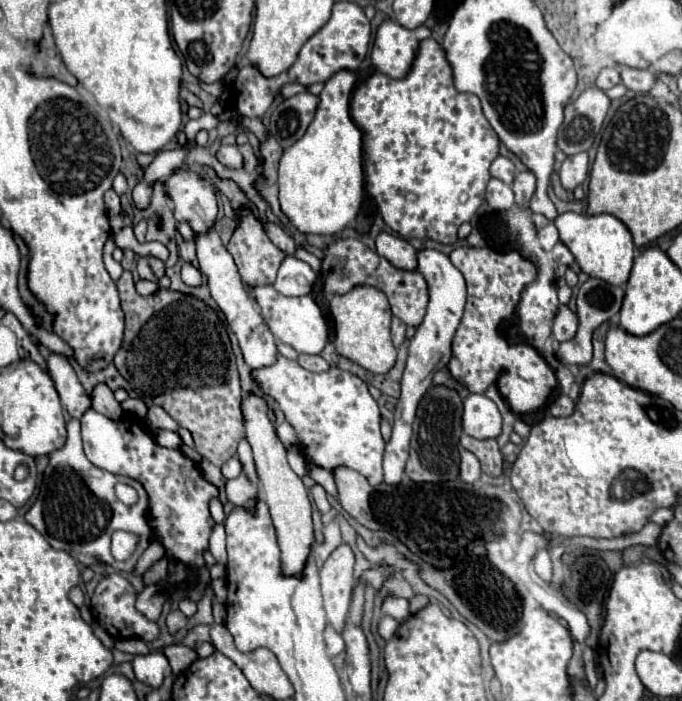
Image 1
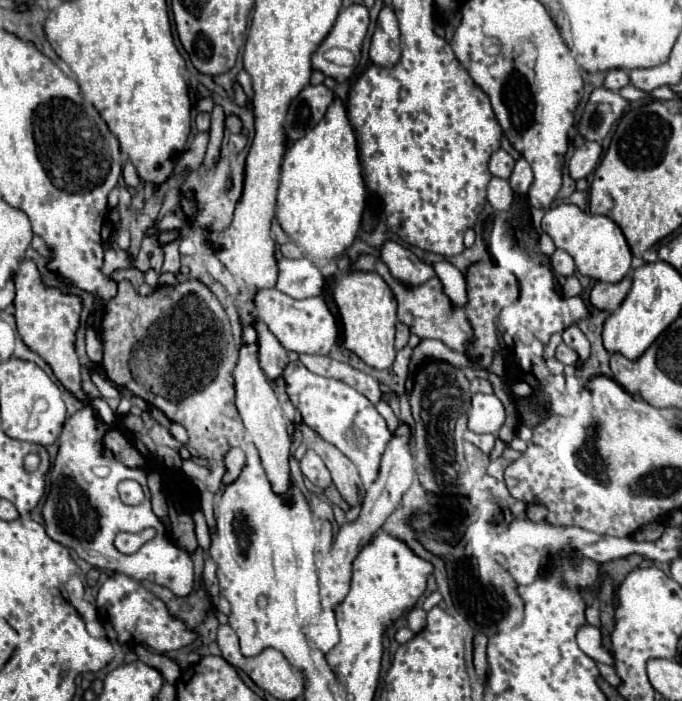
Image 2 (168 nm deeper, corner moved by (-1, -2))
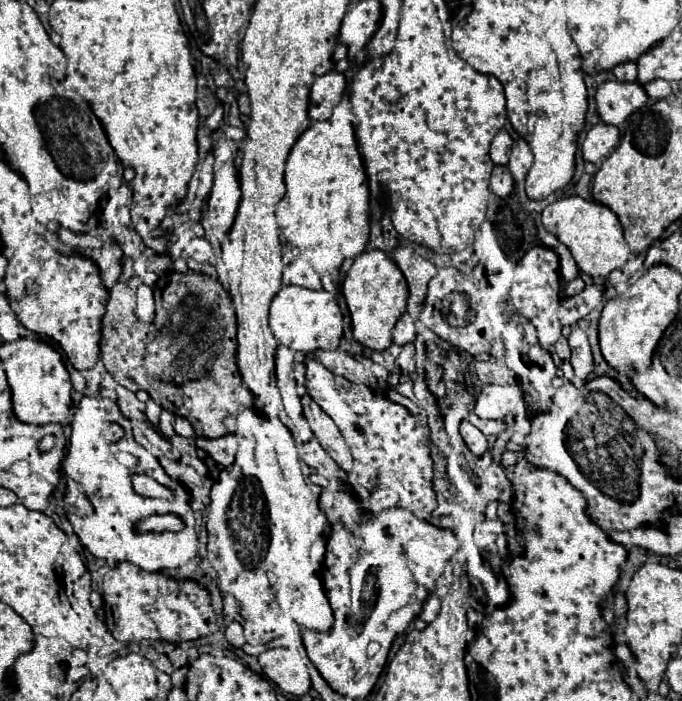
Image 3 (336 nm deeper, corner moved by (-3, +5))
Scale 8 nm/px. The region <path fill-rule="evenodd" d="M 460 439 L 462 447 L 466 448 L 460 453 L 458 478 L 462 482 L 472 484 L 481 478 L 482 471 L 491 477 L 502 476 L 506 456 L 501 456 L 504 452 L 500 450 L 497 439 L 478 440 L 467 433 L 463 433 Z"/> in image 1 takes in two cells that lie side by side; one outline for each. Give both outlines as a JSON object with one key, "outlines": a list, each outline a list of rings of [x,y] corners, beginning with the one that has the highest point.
{"outlines":[[[[463,433],[460,439],[462,447],[477,456],[484,474],[491,477],[502,476],[506,456],[501,456],[504,452],[500,450],[497,439],[478,440],[477,438],[473,438],[473,436],[469,436],[467,433]]],[[[463,450],[460,453],[460,473],[462,482],[472,484],[481,478],[482,467],[477,456],[471,451]]]]}

